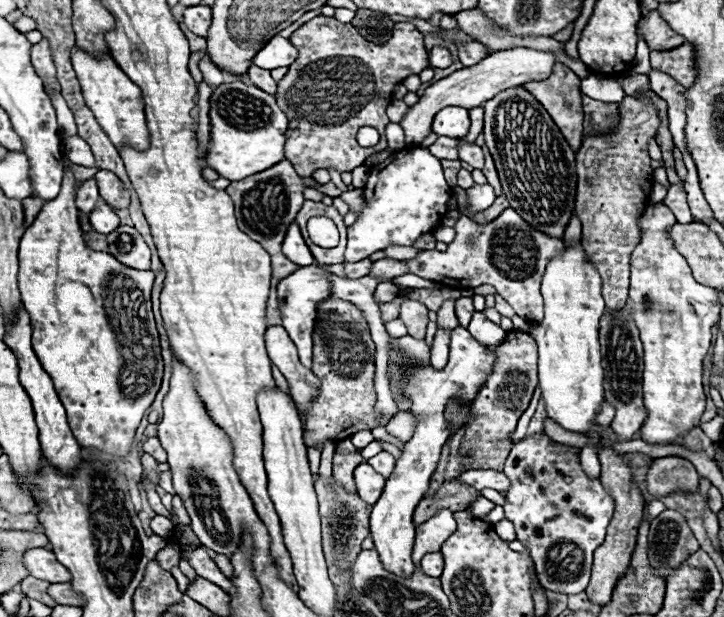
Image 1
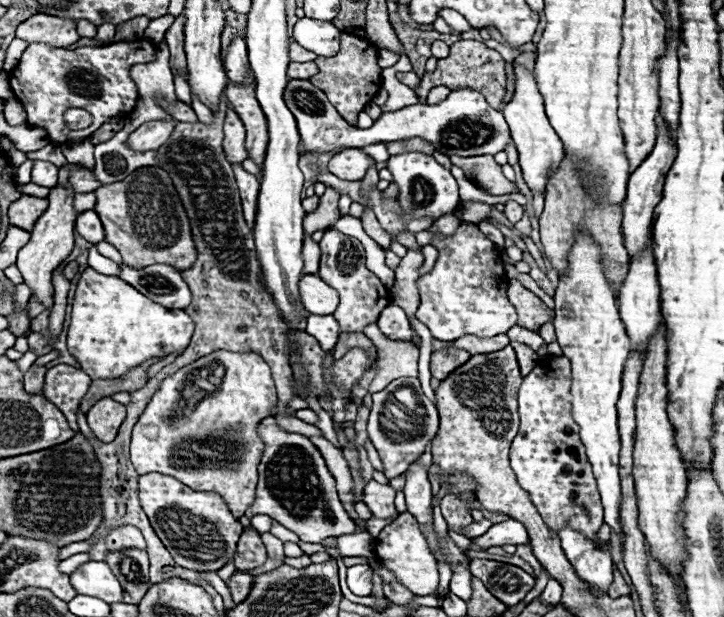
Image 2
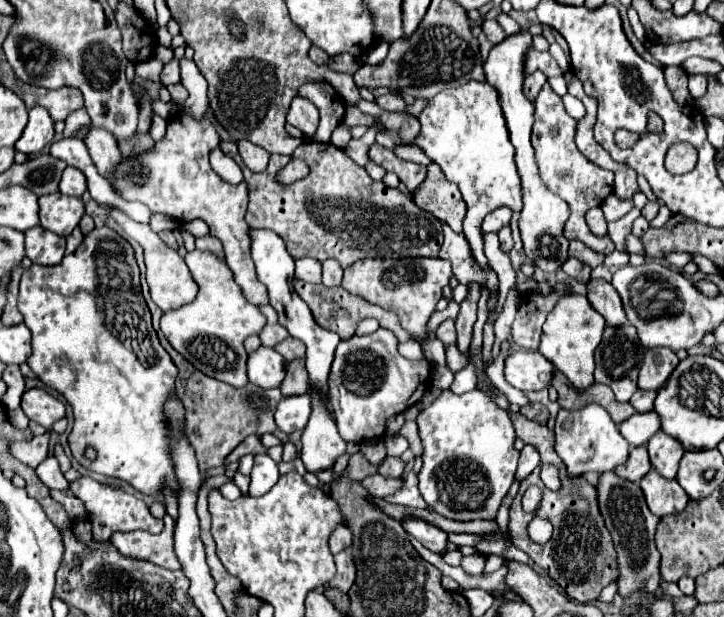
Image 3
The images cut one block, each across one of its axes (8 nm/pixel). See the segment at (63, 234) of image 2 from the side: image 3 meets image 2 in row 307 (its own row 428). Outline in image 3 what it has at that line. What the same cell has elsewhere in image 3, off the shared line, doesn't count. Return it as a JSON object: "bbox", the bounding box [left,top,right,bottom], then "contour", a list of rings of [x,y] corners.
{"bbox":[22,388,64,430],"contour":[[[32,388],[22,394],[22,410],[32,422],[44,426],[46,430],[64,418],[64,404],[40,388]]]}

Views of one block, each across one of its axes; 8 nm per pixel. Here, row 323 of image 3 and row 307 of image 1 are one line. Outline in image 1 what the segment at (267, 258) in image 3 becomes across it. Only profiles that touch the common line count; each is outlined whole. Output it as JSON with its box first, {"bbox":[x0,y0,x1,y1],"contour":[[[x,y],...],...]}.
{"bbox":[278,264,330,370],"contour":[[[310,264],[310,266],[304,266],[302,270],[290,274],[288,278],[284,278],[278,284],[278,300],[280,300],[280,310],[282,310],[282,326],[286,328],[286,332],[292,338],[292,342],[296,344],[302,366],[306,366],[308,370],[312,368],[312,332],[314,332],[316,304],[322,298],[330,296],[330,282],[328,282],[326,274],[330,274],[330,272],[326,272],[324,268],[320,268],[316,264]]]}

